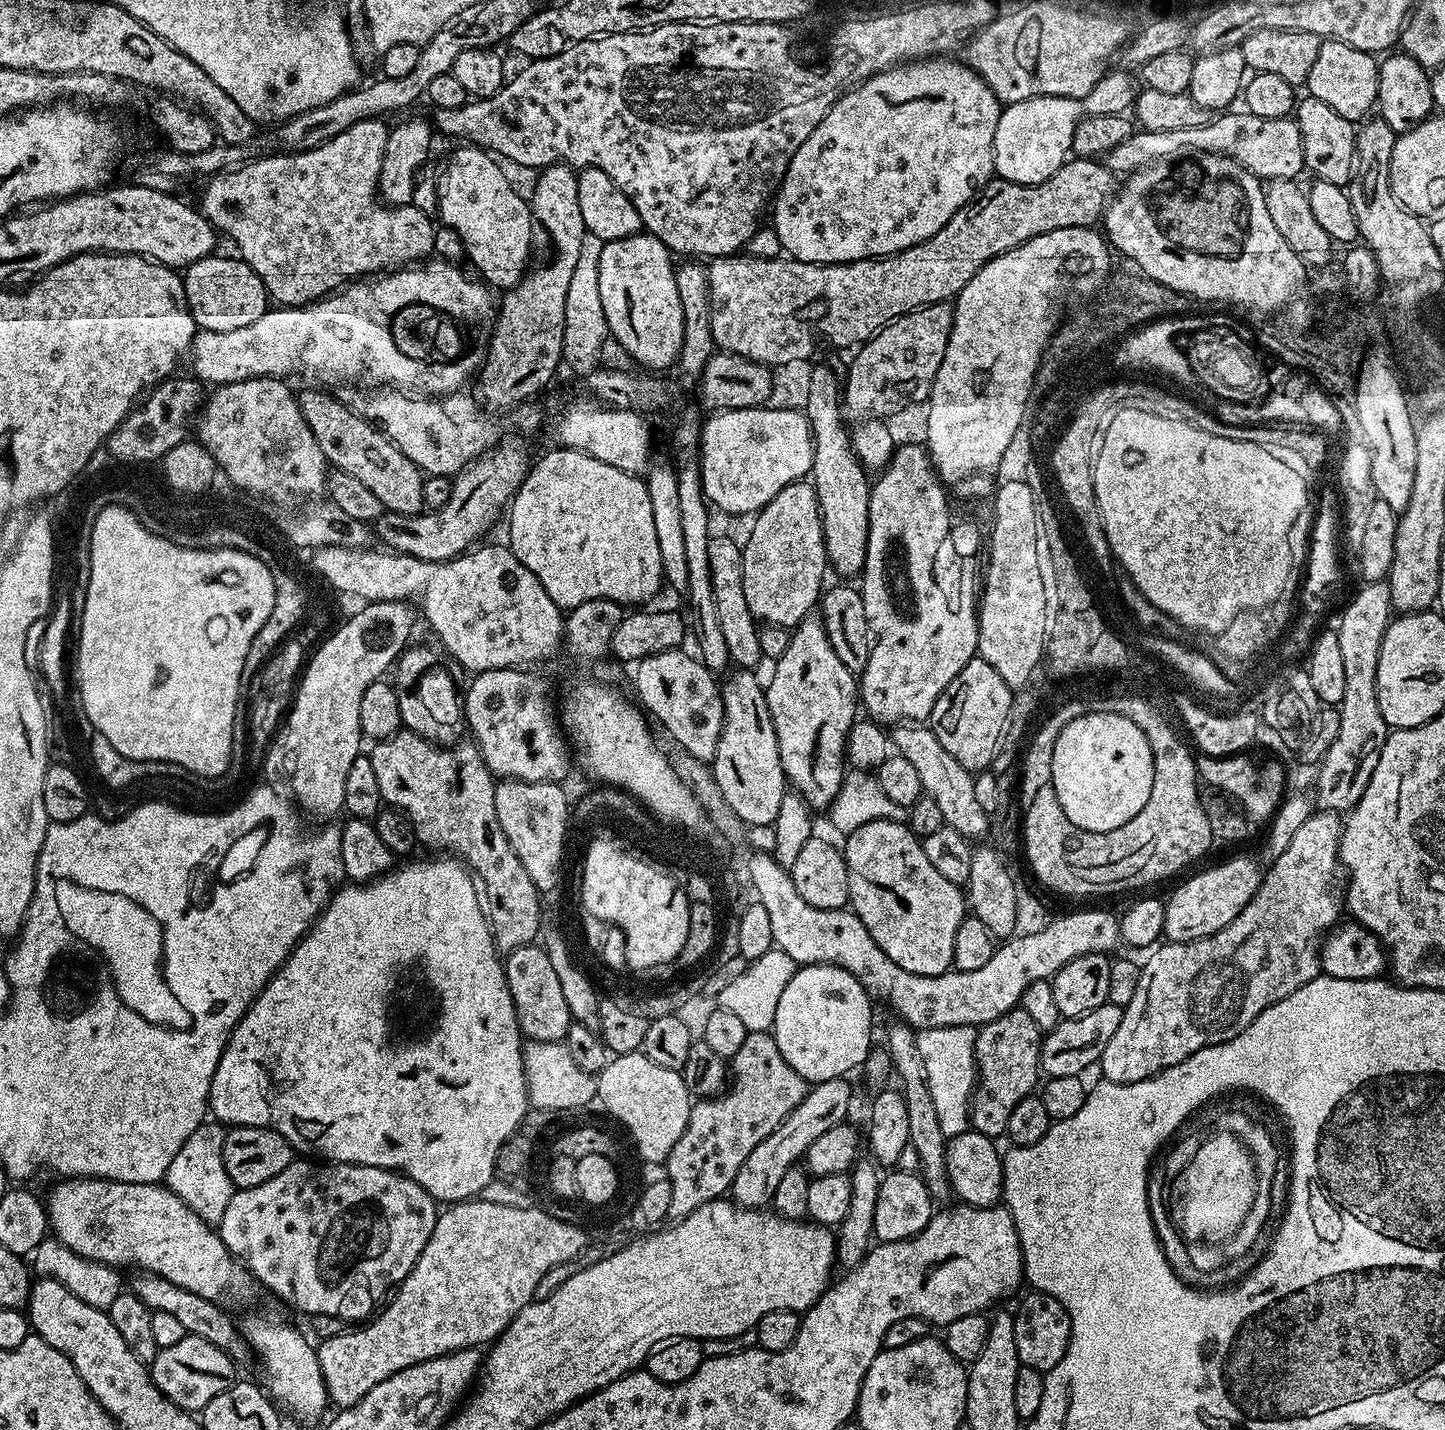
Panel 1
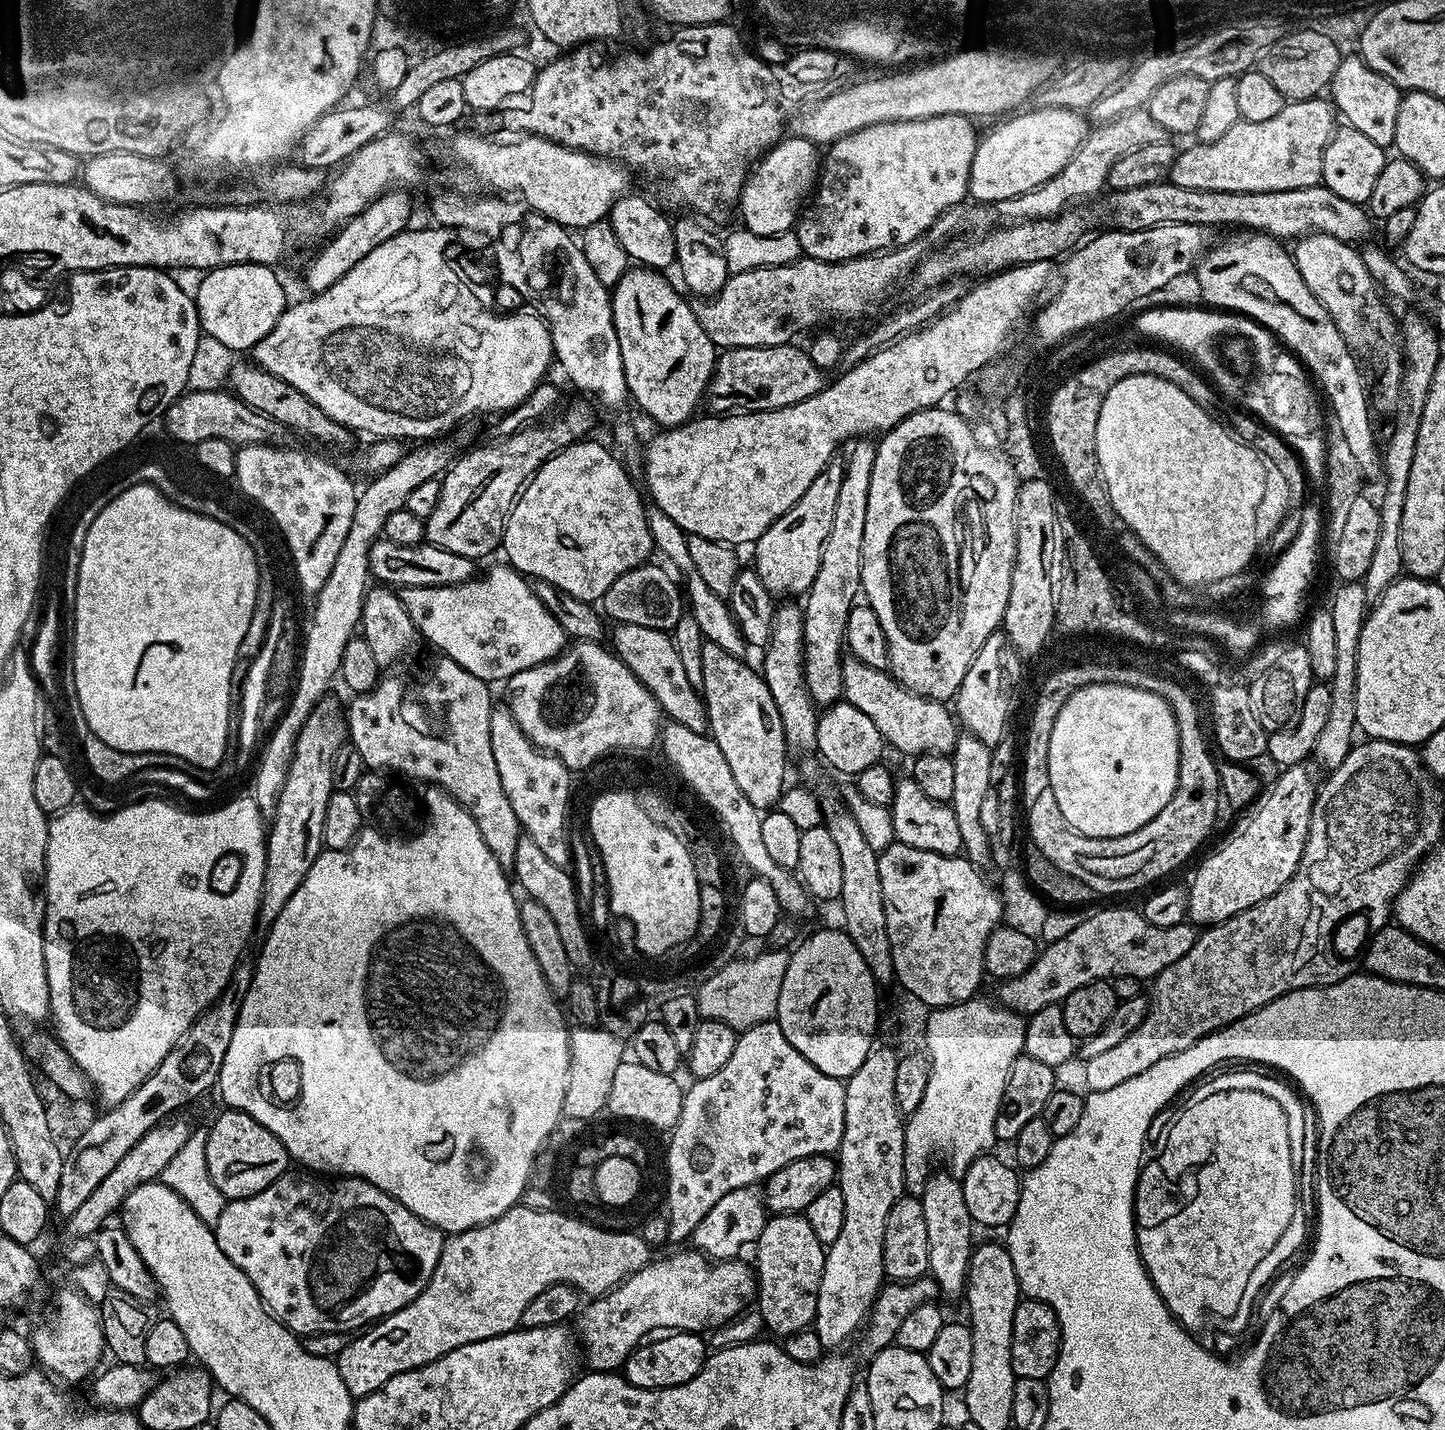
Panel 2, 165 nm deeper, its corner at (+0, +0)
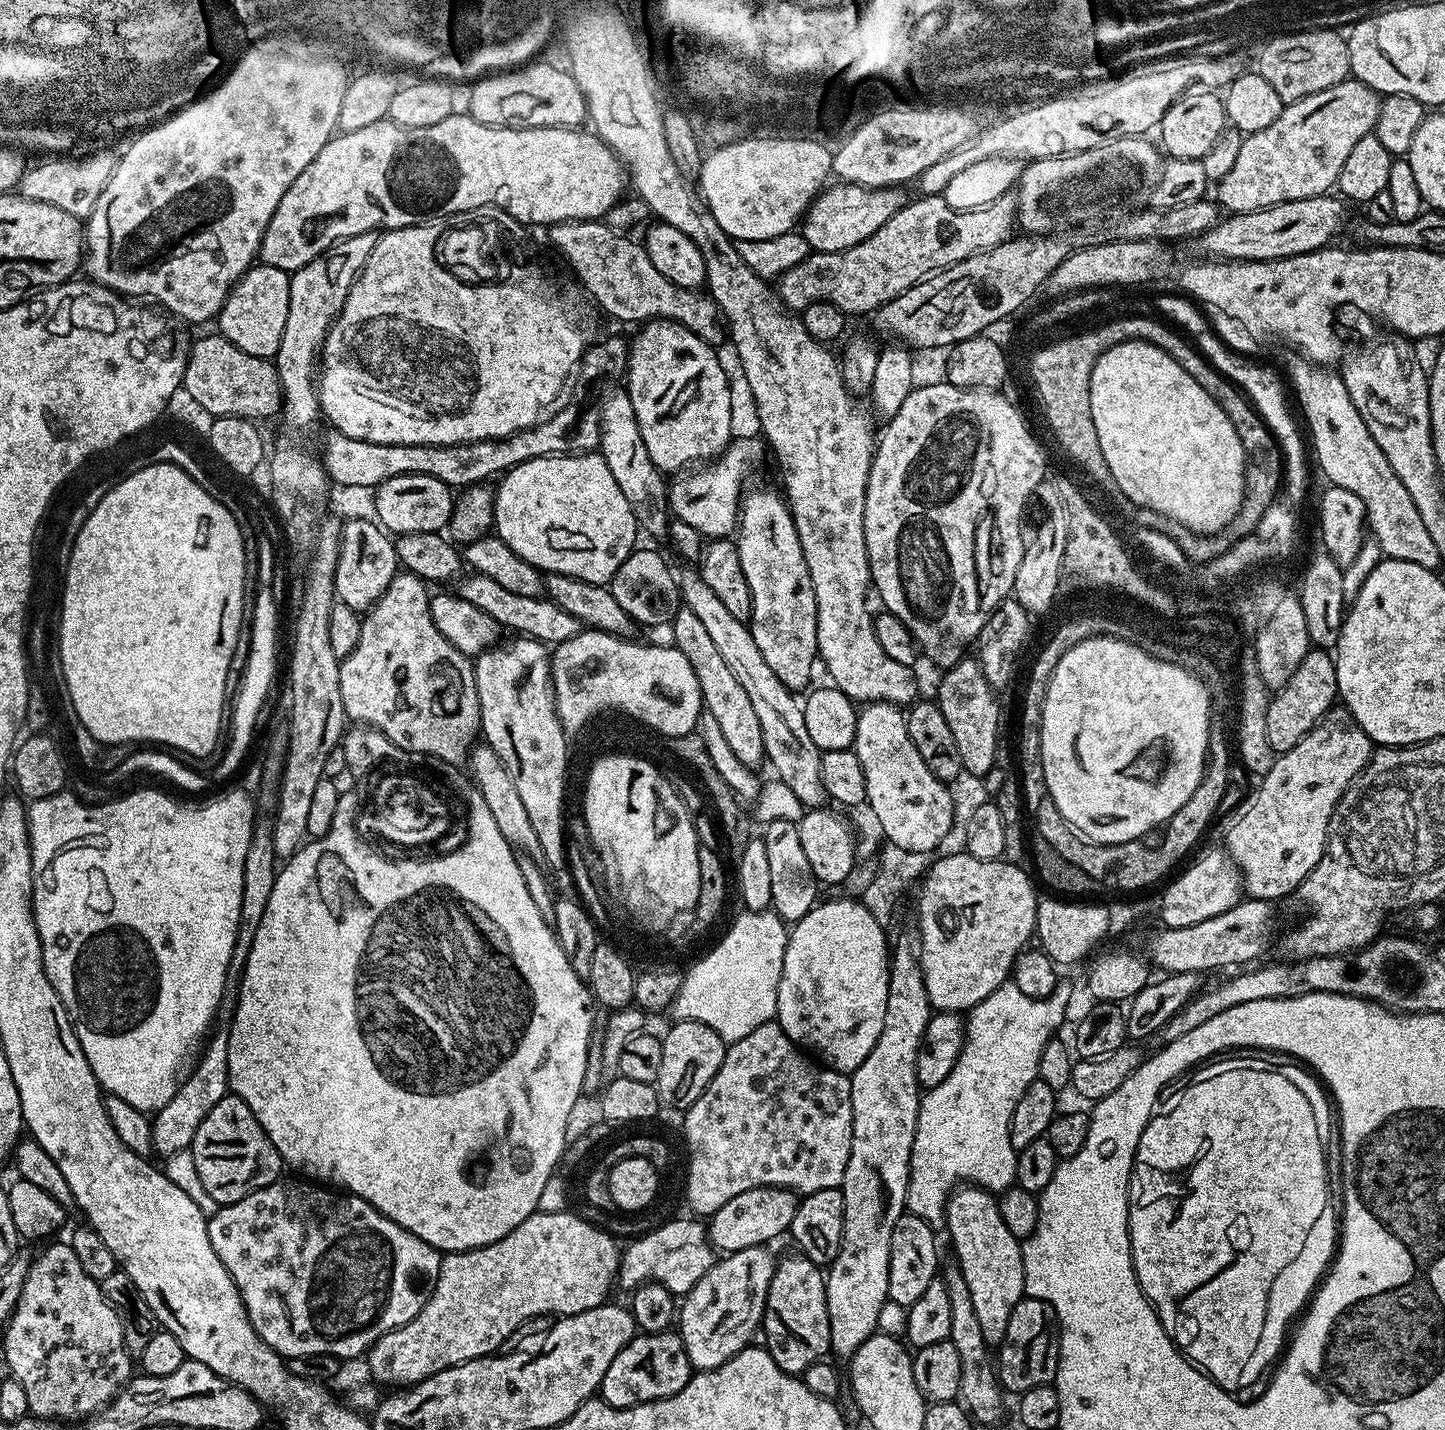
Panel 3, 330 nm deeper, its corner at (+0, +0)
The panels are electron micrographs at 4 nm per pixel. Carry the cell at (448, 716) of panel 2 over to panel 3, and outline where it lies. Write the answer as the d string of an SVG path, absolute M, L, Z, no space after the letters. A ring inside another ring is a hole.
M401 571L393 578L387 592L379 603L372 606L371 610L363 617L360 626L360 637L358 638L358 646L342 661L340 665L341 672L341 692L342 706L345 707L345 714L349 721L355 722L360 726L376 728L386 738L390 738L390 742L401 753L403 752L425 752L428 756L440 760L444 764L463 765L469 759L470 753L473 751L474 745L478 740L480 732L480 703L478 702L478 690L476 689L476 670L473 661L464 653L459 652L447 638L438 630L438 626L434 626L434 618L432 617L432 601L430 592L427 592L425 581L417 576L413 576L410 572Z

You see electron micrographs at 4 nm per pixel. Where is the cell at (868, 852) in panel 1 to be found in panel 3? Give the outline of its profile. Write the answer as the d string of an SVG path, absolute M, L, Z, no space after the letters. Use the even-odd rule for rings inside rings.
M967 854L958 856L940 856L937 864L933 863L928 871L924 873L919 881L920 888L920 925L918 931L920 934L920 947L918 949L918 959L920 961L920 969L924 971L924 985L926 986L926 994L928 995L928 1003L933 1009L941 1012L963 1013L970 1010L978 1002L982 1002L994 990L998 990L998 986L1005 983L1011 977L1012 964L1016 961L1017 956L1025 951L1028 939L1032 940L1036 930L1036 905L1038 903L1038 895L1032 889L1033 877L1023 872L1020 864L1009 864L1007 860L1001 858L999 860L979 860Z

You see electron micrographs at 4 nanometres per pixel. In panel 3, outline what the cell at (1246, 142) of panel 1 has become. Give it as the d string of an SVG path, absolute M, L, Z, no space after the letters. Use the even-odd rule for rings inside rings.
M1355 78L1344 80L1338 86L1330 86L1330 90L1322 90L1318 94L1310 94L1293 104L1285 104L1282 114L1278 114L1278 118L1274 122L1270 122L1270 126L1266 126L1266 130L1249 132L1244 136L1242 150L1238 150L1238 159L1234 162L1233 169L1230 170L1230 174L1226 174L1226 178L1222 178L1215 185L1216 193L1214 193L1214 199L1216 203L1220 205L1225 213L1235 214L1237 212L1253 212L1263 208L1273 208L1282 202L1294 202L1302 198L1314 198L1315 196L1331 193L1337 187L1340 175L1342 174L1342 165L1346 163L1350 150L1354 150L1354 146L1357 145L1360 138L1369 135L1375 129L1381 107L1382 100L1378 93L1372 88L1367 88L1363 82Z

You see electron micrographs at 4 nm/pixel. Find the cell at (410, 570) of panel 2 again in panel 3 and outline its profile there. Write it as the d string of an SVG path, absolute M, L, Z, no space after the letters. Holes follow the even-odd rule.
M468 574L458 588L458 595L466 602L470 602L470 606L478 606L478 610L490 614L490 618L499 622L501 629L513 628L521 637L538 640L545 646L555 646L563 640L569 640L582 628L579 620L574 619L557 604L553 604L551 600L537 596L522 598L522 594L514 594L503 586L498 586L494 578L486 578L479 574Z

